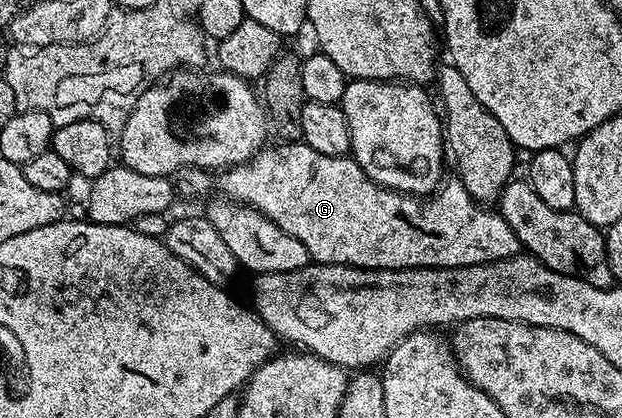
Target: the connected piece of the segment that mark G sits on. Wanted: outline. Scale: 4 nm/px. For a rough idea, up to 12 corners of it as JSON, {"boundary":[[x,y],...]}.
{"boundary":[[266,146],[228,199],[351,268],[466,268],[522,251],[446,179],[424,198],[348,155]]}

